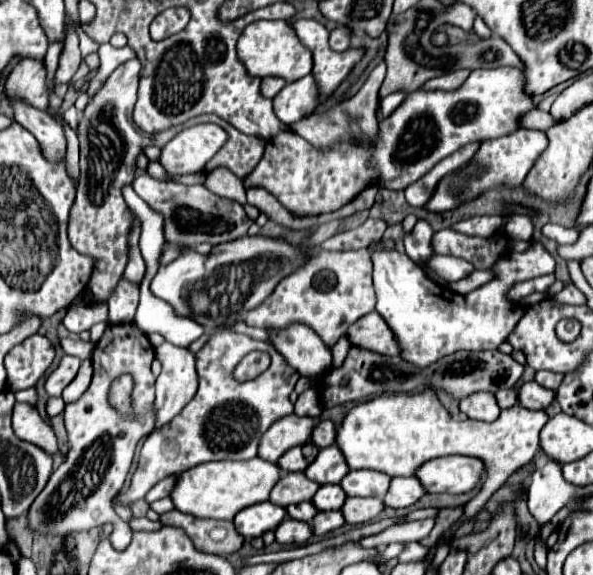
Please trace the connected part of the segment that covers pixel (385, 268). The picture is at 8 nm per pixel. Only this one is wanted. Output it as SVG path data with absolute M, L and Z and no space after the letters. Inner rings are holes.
M531 240L531 246L525 252L511 252L493 266L497 278L491 270L475 270L469 278L449 284L451 292L449 288L441 288L431 282L425 272L407 258L407 254L399 254L395 250L373 250L371 254L377 292L375 310L393 330L401 358L421 369L459 350L495 350L523 314L521 306L507 300L507 290L517 282L553 274L555 270L553 254L539 240Z

